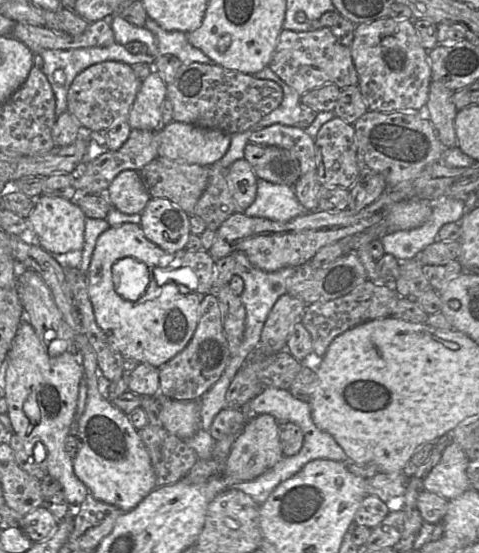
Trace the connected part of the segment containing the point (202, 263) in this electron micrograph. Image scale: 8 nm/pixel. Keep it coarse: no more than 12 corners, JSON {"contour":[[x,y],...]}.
{"contour":[[181,250],[171,270],[190,268],[195,291],[213,293],[215,260],[207,250]]}

